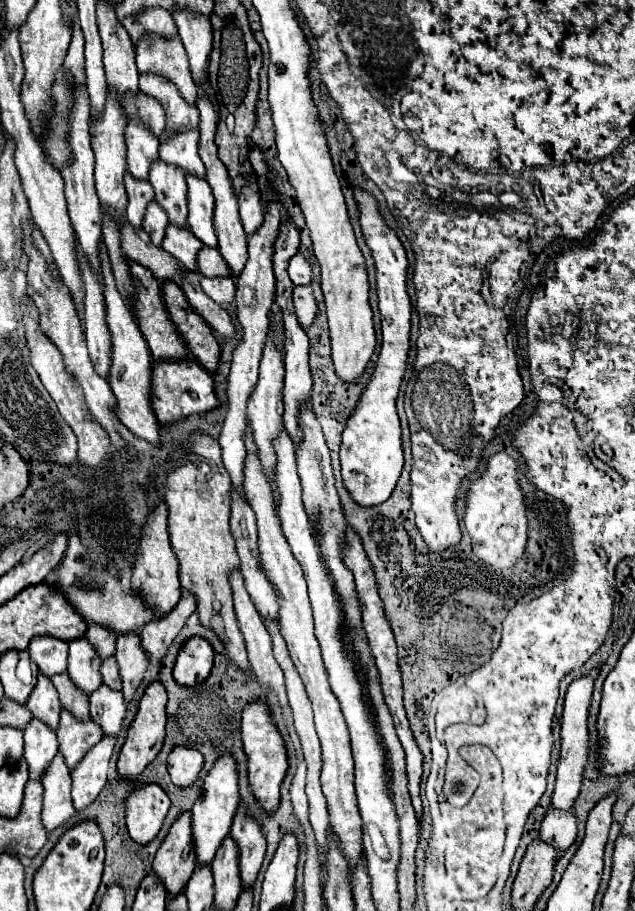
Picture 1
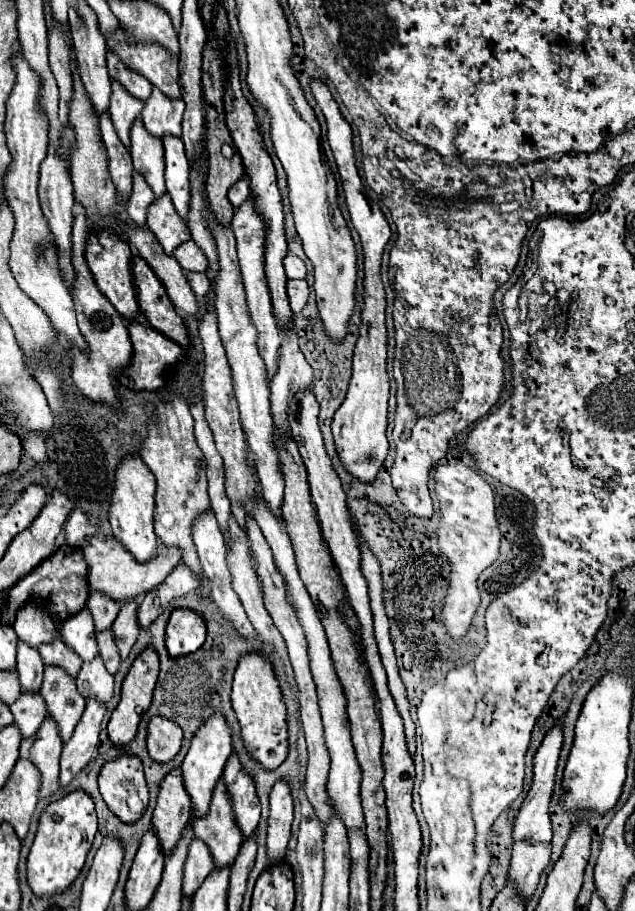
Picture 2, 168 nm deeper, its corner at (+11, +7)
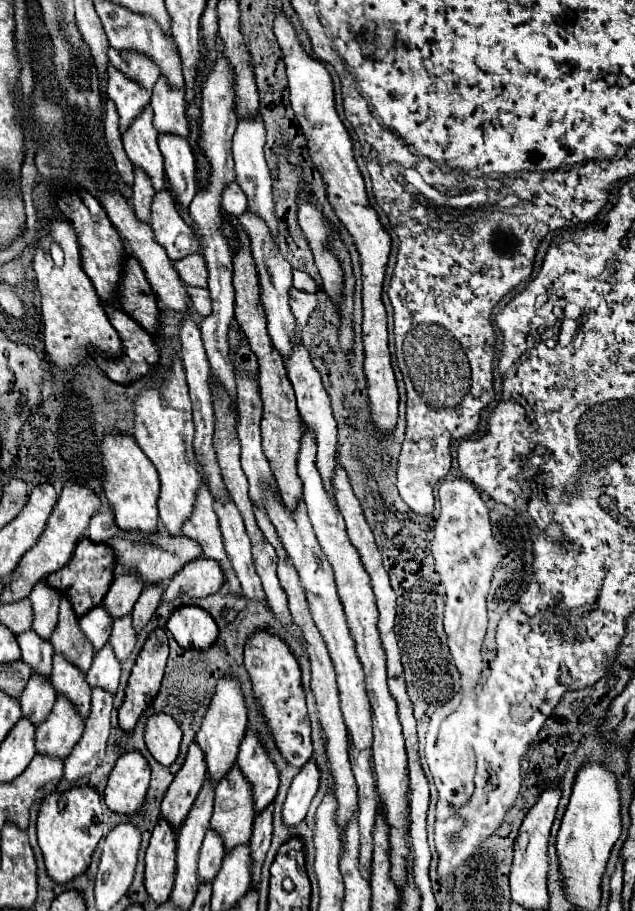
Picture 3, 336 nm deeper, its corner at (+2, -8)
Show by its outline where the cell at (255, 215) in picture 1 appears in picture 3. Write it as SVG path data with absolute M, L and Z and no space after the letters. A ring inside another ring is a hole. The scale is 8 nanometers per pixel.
M232 182L224 190L222 208L224 208L224 212L228 212L232 216L242 216L242 212L246 212L246 194L242 192L242 188L238 188L236 182Z

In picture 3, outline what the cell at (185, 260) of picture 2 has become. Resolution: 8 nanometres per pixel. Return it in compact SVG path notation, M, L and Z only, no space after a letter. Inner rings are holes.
M192 254L192 256L186 256L186 258L178 260L178 262L174 262L174 268L178 270L180 278L188 286L206 288L206 284L208 284L208 272L206 272L204 258L200 254Z

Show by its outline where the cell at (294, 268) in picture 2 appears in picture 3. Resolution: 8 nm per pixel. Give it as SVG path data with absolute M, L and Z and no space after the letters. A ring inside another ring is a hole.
M294 270L294 288L304 290L304 292L316 292L314 280L306 272L302 272L302 270Z

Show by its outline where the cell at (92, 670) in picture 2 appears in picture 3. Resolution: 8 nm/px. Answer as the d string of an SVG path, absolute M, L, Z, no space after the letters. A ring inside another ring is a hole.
M106 644L92 662L92 668L86 674L86 680L92 688L106 688L106 692L116 694L120 682L120 662L114 658L110 644Z

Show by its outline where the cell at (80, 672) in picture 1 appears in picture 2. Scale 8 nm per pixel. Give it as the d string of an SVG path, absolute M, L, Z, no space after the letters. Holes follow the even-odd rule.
M83 607L79 613L71 615L67 621L63 621L61 637L83 661L89 661L97 655L93 617L87 607Z

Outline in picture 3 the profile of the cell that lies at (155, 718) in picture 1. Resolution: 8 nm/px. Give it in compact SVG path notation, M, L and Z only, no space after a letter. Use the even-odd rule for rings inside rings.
M156 630L150 634L140 656L136 658L136 664L128 680L124 704L118 710L120 728L124 732L132 732L136 728L136 722L140 720L142 712L150 706L150 700L154 700L154 696L158 694L166 660L168 660L168 638L162 630Z

